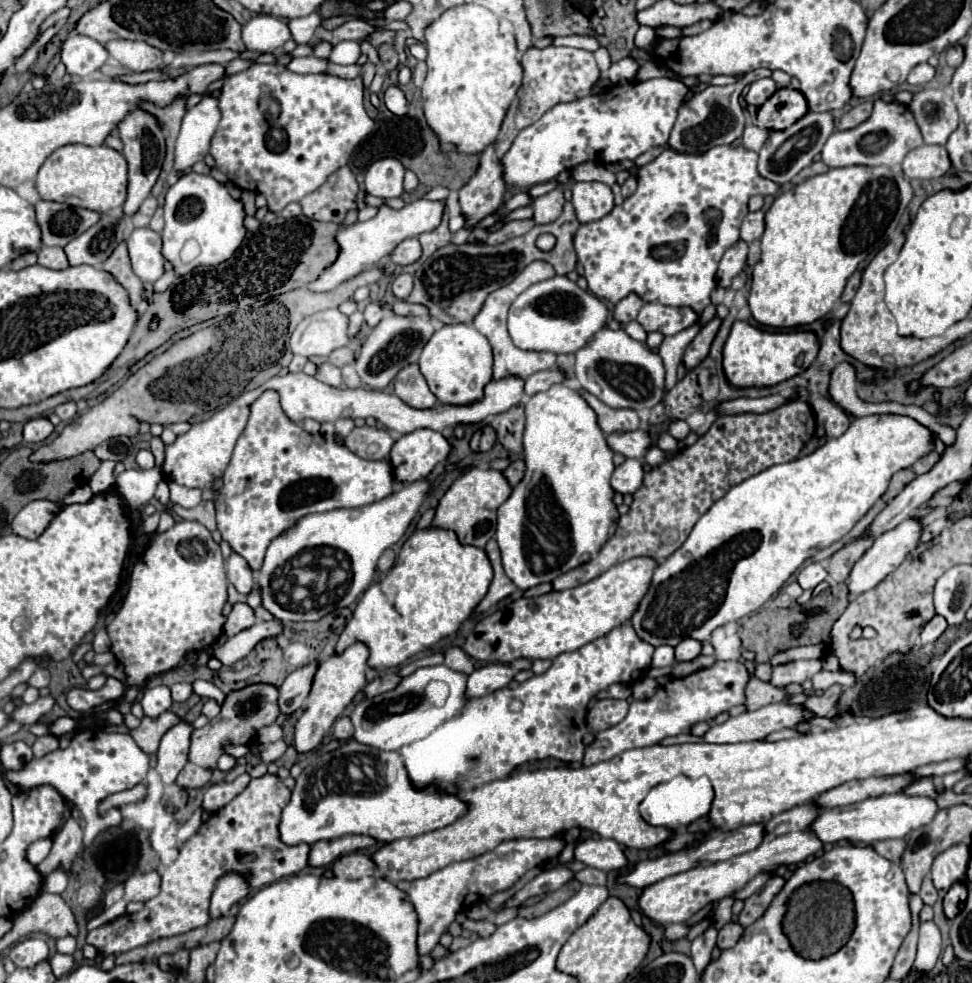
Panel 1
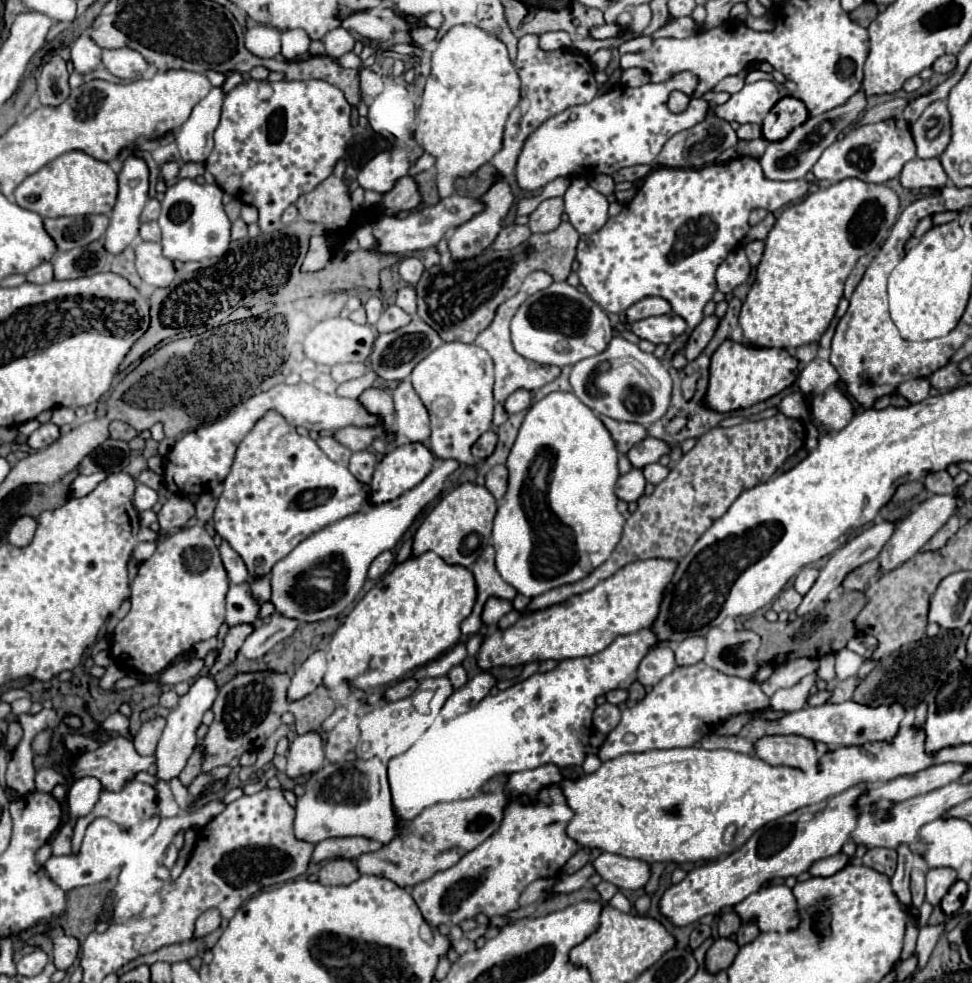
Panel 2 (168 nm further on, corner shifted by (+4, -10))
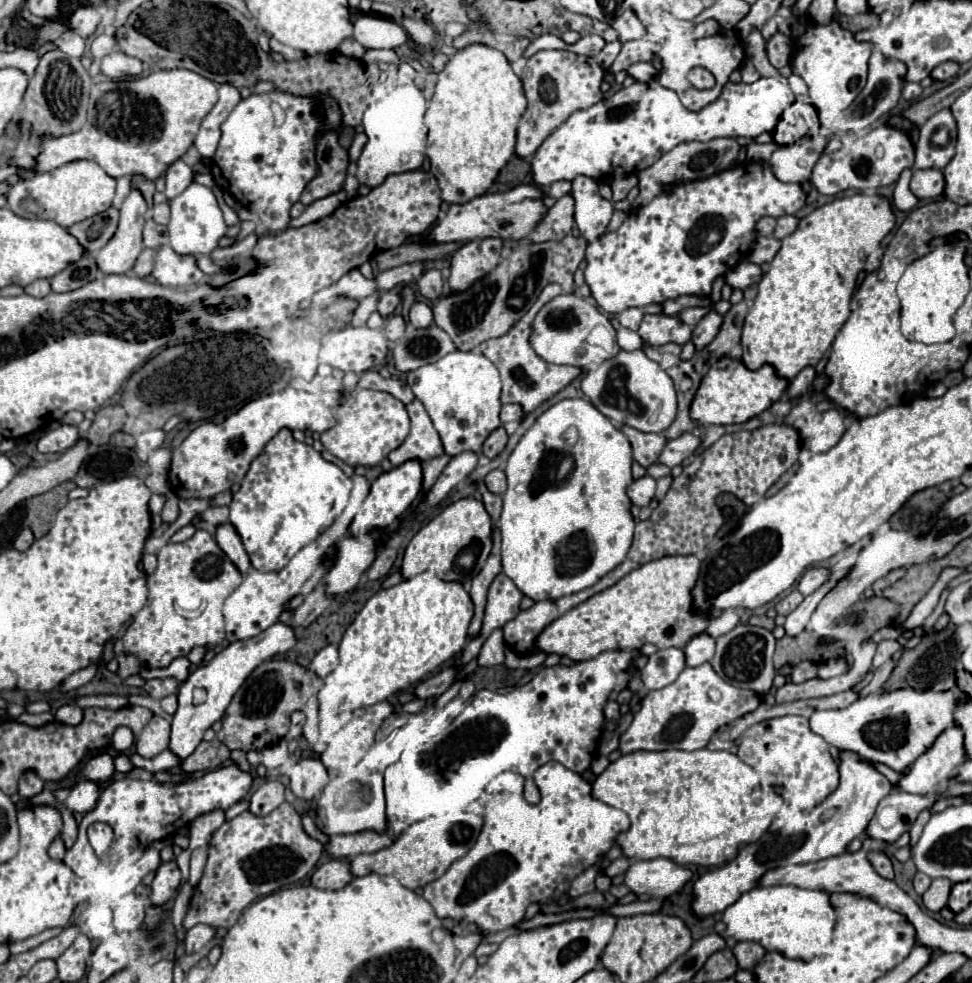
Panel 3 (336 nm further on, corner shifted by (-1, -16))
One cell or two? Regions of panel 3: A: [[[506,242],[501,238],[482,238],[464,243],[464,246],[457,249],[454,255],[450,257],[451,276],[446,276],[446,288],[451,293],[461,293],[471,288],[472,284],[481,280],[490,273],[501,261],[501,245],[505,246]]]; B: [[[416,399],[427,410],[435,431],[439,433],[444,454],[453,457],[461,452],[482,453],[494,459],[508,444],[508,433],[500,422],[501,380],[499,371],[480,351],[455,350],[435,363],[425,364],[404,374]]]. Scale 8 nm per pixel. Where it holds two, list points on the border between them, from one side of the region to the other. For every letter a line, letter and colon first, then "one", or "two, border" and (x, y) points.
A: one
B: two, border (501, 426), (499, 425), (482, 442), (482, 452)

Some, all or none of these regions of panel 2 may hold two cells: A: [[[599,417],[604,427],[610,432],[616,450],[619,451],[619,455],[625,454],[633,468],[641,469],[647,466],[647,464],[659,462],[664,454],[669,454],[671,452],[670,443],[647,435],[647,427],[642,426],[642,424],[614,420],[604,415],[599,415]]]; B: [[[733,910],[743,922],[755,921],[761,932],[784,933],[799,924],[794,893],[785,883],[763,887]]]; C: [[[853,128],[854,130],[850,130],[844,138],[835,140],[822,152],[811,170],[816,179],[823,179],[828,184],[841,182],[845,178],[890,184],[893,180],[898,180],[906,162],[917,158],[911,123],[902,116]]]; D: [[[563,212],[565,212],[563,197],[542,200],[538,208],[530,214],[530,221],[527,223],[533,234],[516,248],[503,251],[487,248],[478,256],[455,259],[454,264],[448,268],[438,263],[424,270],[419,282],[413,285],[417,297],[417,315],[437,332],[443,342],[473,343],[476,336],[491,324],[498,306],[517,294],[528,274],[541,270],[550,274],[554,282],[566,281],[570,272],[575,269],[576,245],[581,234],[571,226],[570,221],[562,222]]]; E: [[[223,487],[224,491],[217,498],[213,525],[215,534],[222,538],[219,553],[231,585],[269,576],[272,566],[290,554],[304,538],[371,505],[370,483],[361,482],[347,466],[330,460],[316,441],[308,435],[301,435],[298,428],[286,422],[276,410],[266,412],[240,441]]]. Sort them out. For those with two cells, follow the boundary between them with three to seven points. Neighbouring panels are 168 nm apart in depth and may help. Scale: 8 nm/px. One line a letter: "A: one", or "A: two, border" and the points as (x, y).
A: two, border (646, 434), (636, 444), (625, 454)
B: one
C: one
D: two, border (561, 220), (550, 231), (533, 233)
E: two, border (222, 541), (224, 540), (239, 555), (251, 577)

